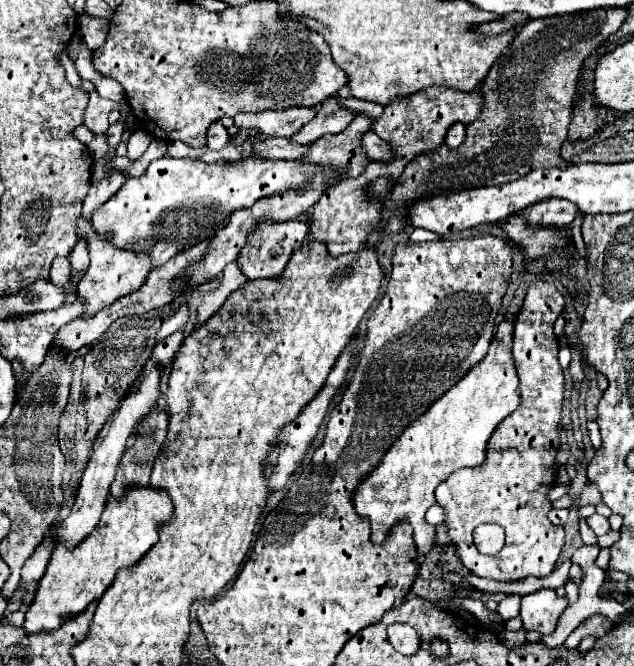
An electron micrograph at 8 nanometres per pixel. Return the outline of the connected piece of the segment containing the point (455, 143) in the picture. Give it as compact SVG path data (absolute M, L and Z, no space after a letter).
M455 123L455 125L449 129L449 133L447 133L447 137L445 137L445 143L447 143L447 147L457 149L457 147L463 143L463 139L465 139L465 125L463 125L463 123Z

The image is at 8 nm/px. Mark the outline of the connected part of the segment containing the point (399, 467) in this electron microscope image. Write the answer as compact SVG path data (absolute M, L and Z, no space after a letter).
M501 321L483 361L477 363L477 367L473 367L455 387L451 387L447 395L443 395L435 405L431 405L427 413L415 419L415 423L411 423L411 427L407 427L407 431L403 431L403 435L399 435L399 439L391 445L387 455L383 455L379 465L359 483L359 487L353 493L353 507L357 515L369 519L373 543L383 543L397 523L407 521L411 523L413 529L413 539L419 551L419 563L437 545L435 525L429 525L425 521L425 511L431 505L435 505L435 495L433 495L435 487L457 469L481 465L485 459L485 449L491 433L509 413L513 413L519 407L519 381L511 359L511 339L513 339L513 321Z

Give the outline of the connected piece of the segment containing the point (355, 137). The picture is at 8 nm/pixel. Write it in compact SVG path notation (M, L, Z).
M357 115L351 125L339 135L323 135L311 143L307 155L303 155L301 163L319 163L321 167L343 167L347 177L357 177L367 167L367 155L361 147L361 137L371 129L371 119L365 115Z

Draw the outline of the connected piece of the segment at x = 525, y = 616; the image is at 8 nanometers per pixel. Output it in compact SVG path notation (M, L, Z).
M539 589L531 595L525 595L521 601L523 629L533 629L541 635L553 633L565 607L567 597L557 597L553 589Z

